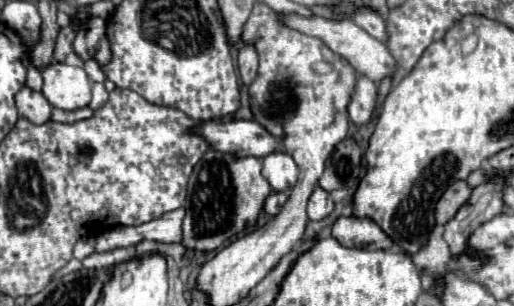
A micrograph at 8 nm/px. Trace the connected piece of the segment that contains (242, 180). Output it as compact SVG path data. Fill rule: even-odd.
M216 151L204 153L188 181L188 197L184 203L186 217L182 225L182 245L186 249L218 249L224 241L236 237L240 231L256 223L264 199L272 191L260 169L262 161L258 157L236 157L232 153Z

